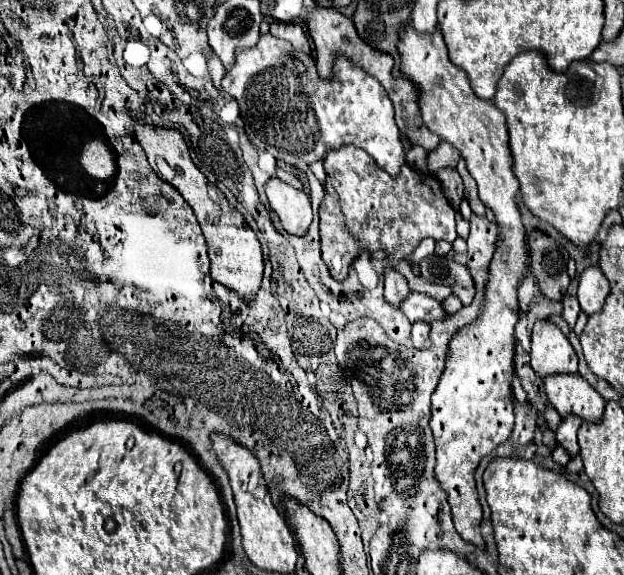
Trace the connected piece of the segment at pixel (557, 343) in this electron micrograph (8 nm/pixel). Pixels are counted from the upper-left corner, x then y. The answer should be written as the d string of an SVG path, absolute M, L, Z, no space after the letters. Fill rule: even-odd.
M541 319L535 323L531 339L531 367L541 379L557 373L577 373L577 355L557 327Z

